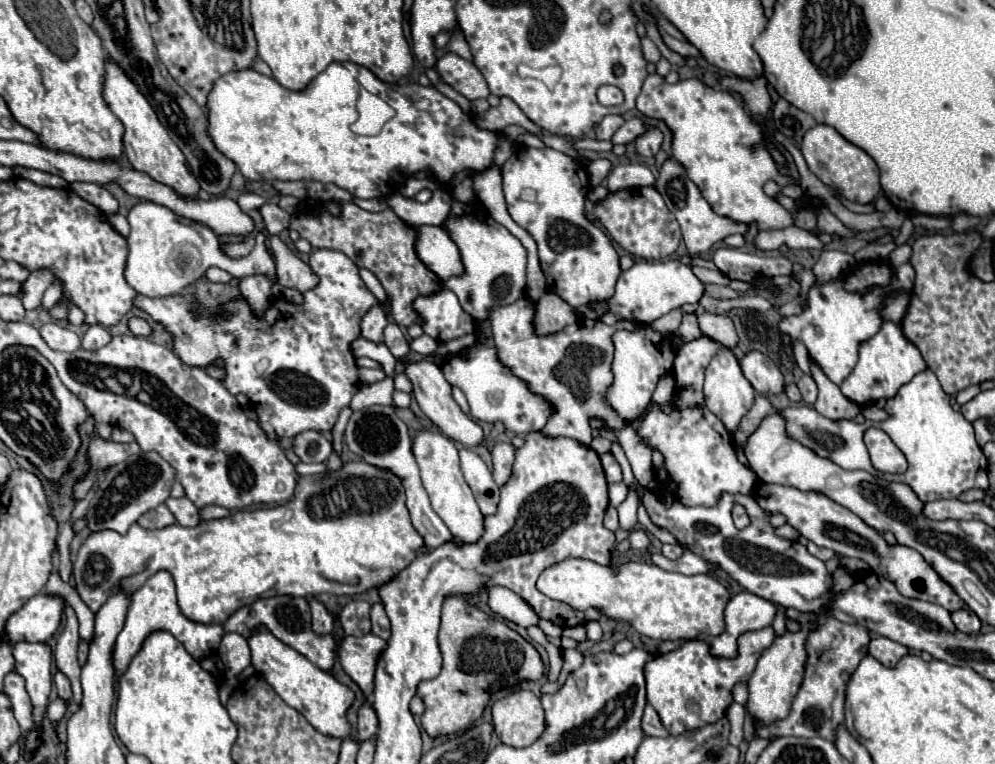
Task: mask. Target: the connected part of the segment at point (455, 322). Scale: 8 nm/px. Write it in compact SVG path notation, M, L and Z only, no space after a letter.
M441 284L441 290L431 296L417 296L413 308L423 322L425 334L437 342L471 334L471 316L459 306L457 296L445 284Z

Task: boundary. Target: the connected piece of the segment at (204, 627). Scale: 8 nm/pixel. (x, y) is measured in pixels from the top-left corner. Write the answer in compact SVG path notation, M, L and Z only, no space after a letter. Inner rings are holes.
M163 570L157 572L155 576L151 576L147 580L147 584L143 584L143 588L139 588L133 594L133 602L129 606L127 612L127 620L125 626L121 630L121 634L117 636L115 642L115 650L113 650L113 664L115 664L115 676L121 676L125 672L125 668L129 666L131 658L139 652L143 640L147 638L147 634L155 632L155 630L169 630L183 646L185 650L195 658L195 660L203 660L207 656L213 656L221 644L223 638L223 628L219 624L199 624L189 620L187 616L183 616L183 612L179 610L177 604L177 594L175 594L175 580L171 576L171 572Z

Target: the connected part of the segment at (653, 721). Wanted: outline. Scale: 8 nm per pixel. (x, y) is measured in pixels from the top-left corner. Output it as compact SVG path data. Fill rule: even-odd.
M649 704L645 706L643 718L641 718L641 728L643 728L643 732L645 732L647 736L659 736L659 738L667 738L667 736L669 736L667 730L665 730L665 726L661 724L657 712L655 712Z

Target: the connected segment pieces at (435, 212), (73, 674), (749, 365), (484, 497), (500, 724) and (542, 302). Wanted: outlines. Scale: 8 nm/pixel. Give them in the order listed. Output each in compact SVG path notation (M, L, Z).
M441 186L435 190L433 198L425 204L421 204L413 198L405 198L399 192L387 196L385 200L395 210L395 214L405 224L411 224L411 226L421 226L421 224L439 226L451 214L451 196L447 196L447 190L441 188Z
M65 608L65 628L57 640L57 648L55 648L55 666L57 670L61 670L63 674L67 674L67 678L71 680L73 686L73 698L79 704L81 702L81 684L79 684L79 672L81 666L77 662L77 642L79 642L79 624L77 624L77 616L73 612L73 608Z
M751 350L739 360L739 364L741 364L743 376L749 380L749 384L759 394L779 394L779 392L783 392L783 386L785 386L783 374L769 356L765 356L757 350Z
M461 448L459 458L461 458L463 476L469 484L469 488L473 490L473 496L475 496L481 512L485 516L495 514L497 504L499 504L499 486L493 482L491 470L485 466L485 462L473 450Z
M517 690L497 700L491 708L491 716L501 742L515 748L533 744L545 730L541 702L529 690Z
M547 292L537 300L537 314L535 314L535 332L537 334L555 334L563 330L567 324L577 322L579 318L601 318L607 314L607 306L599 304L585 304L581 308L571 308L559 296Z

